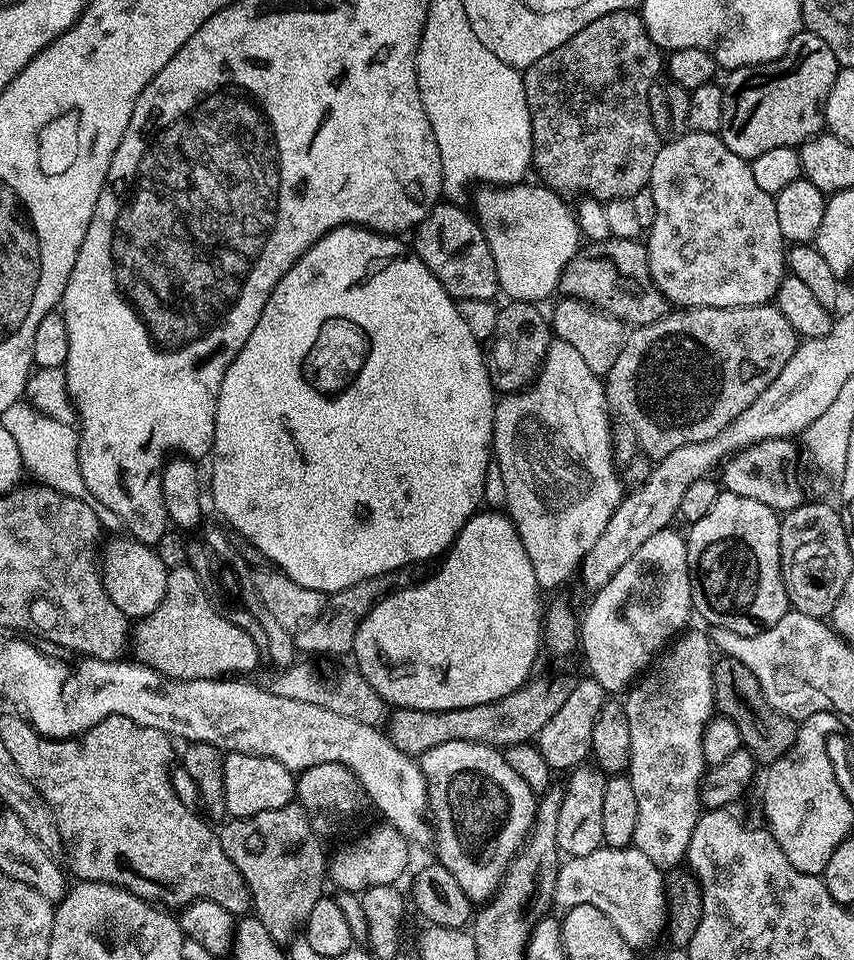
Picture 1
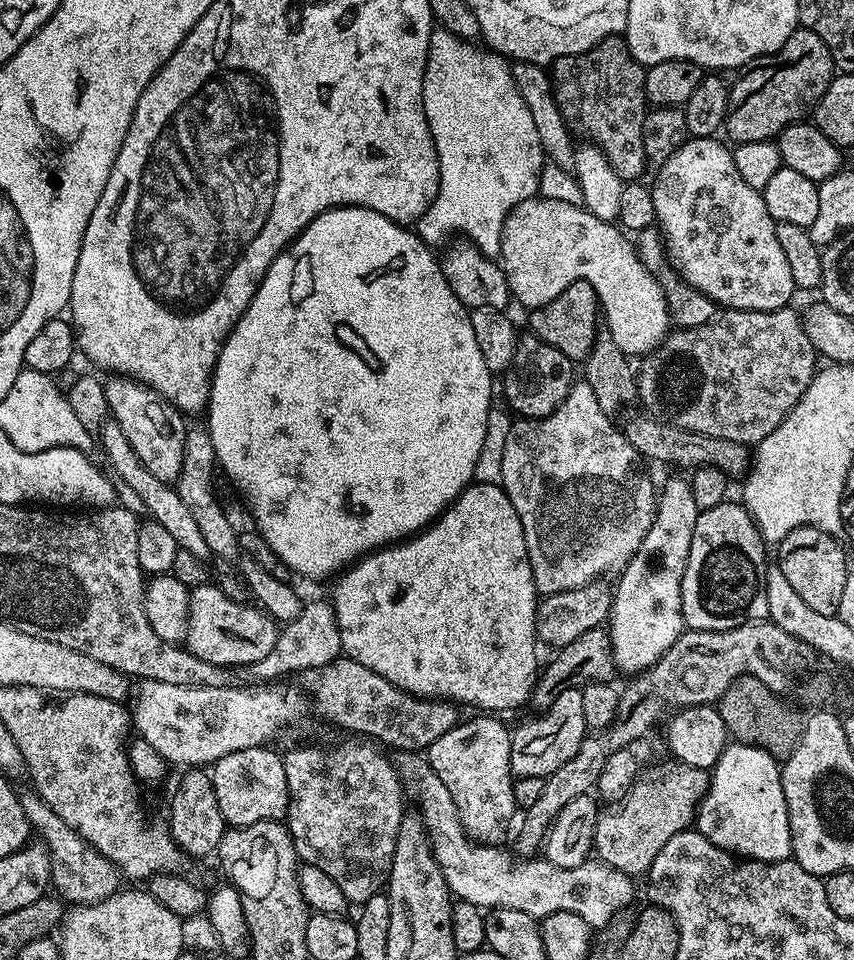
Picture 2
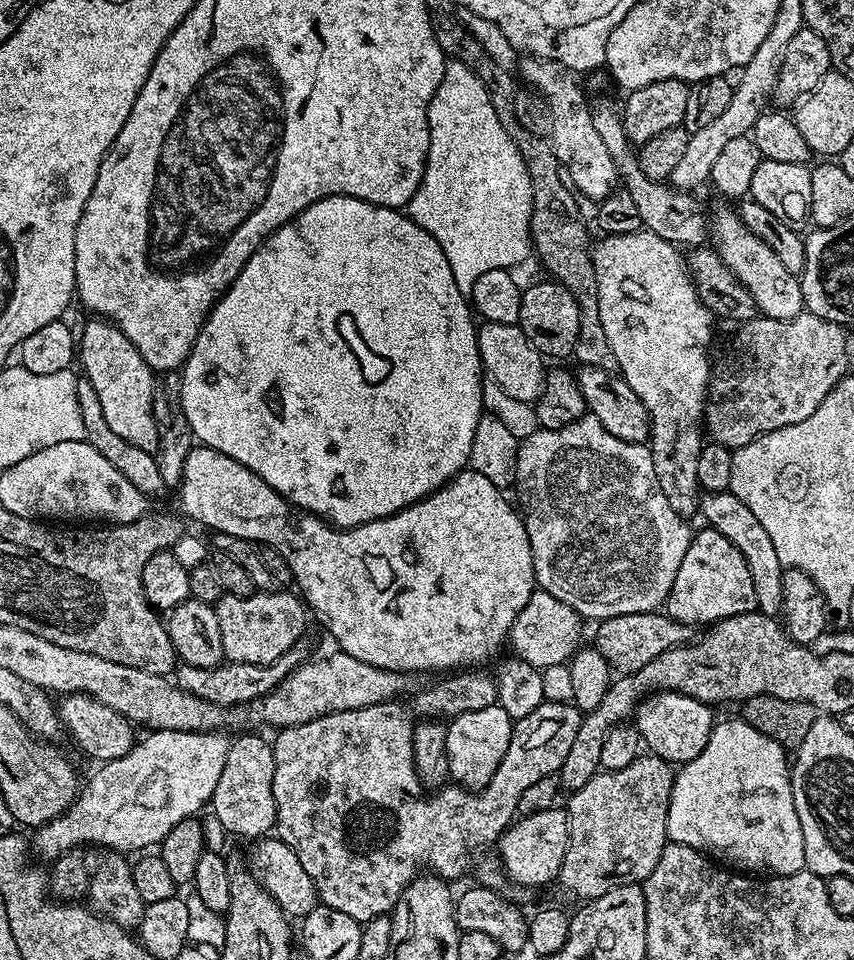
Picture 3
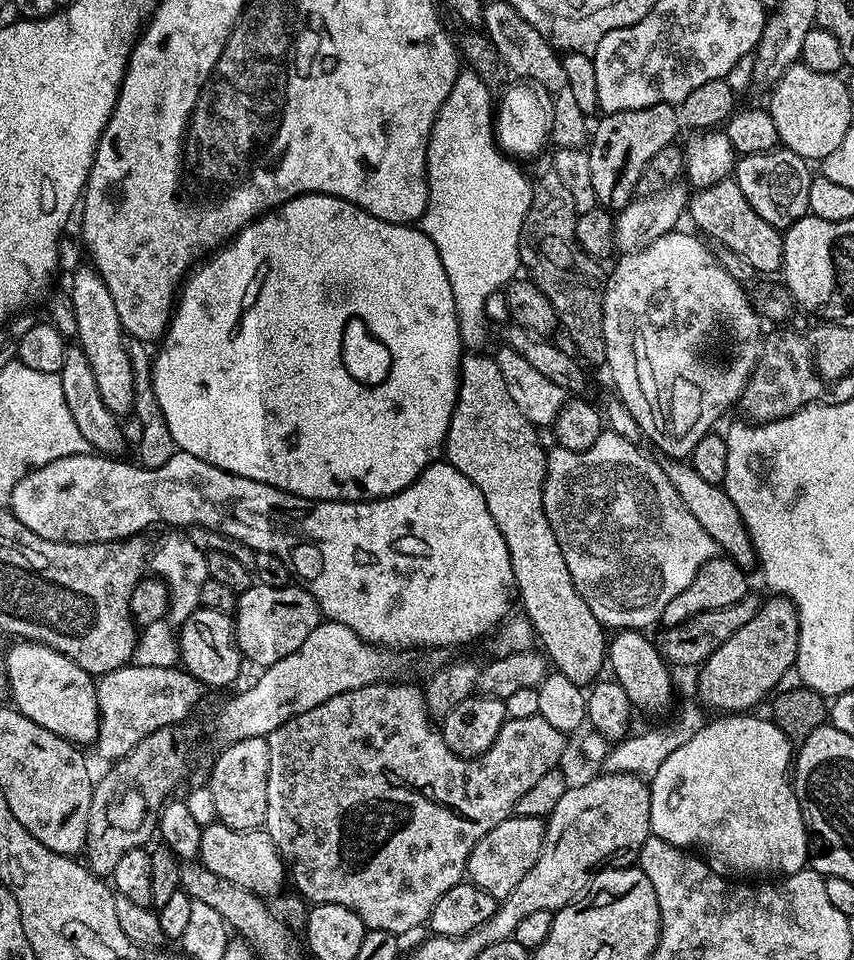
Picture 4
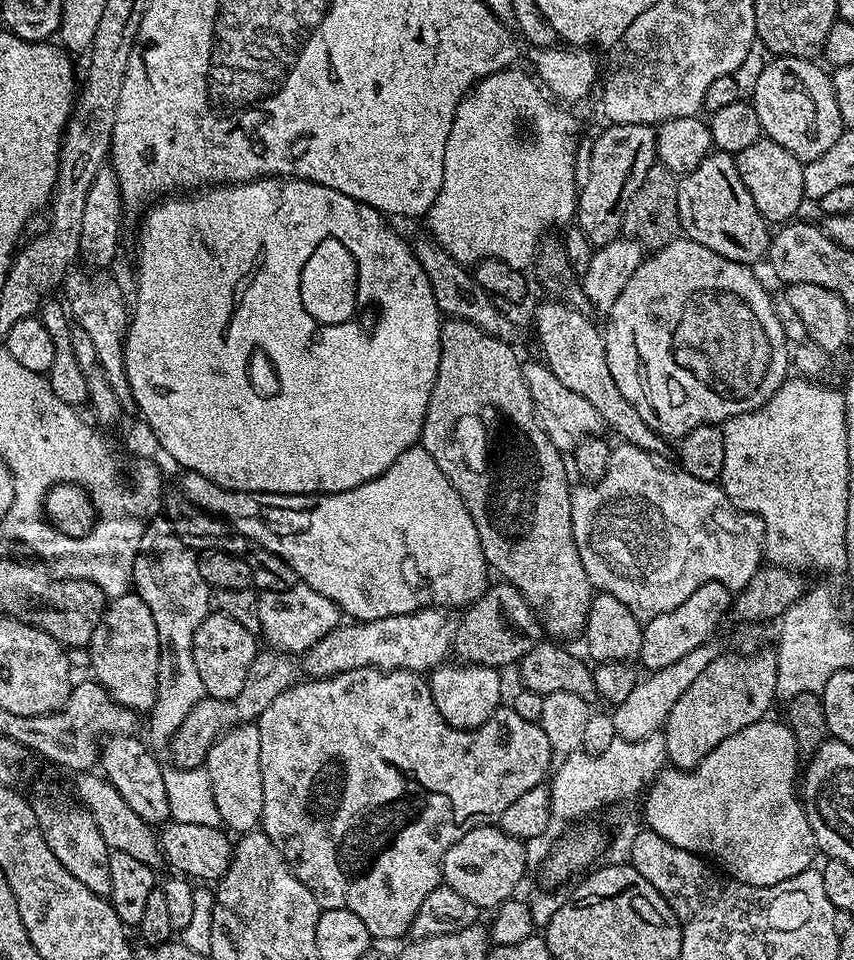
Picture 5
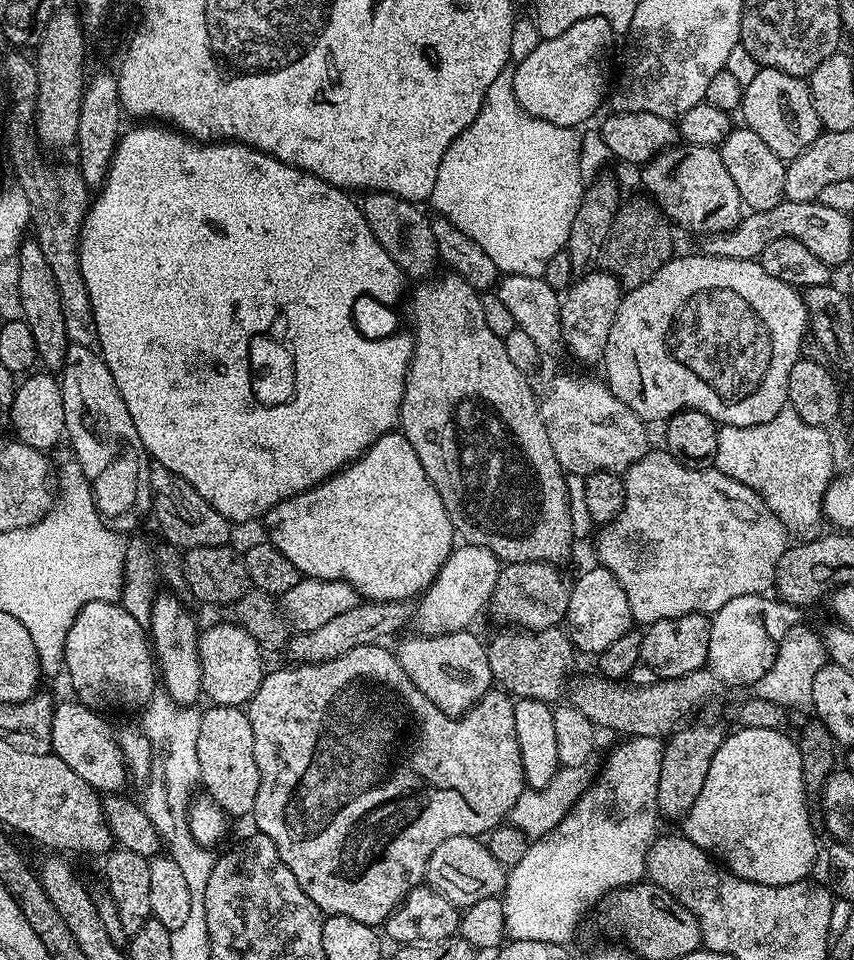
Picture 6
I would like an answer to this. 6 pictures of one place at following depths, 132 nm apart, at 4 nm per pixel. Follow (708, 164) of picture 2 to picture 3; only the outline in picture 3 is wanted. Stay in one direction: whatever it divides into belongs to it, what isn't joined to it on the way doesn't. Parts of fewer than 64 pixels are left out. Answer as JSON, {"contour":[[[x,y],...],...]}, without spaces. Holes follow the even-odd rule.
{"contour":[[[720,208],[716,213],[711,213],[710,236],[713,241],[716,239],[714,247],[722,262],[732,271],[734,278],[738,278],[738,282],[750,291],[761,315],[788,321],[805,309],[799,277],[790,274],[774,250],[744,225],[739,211]]]}

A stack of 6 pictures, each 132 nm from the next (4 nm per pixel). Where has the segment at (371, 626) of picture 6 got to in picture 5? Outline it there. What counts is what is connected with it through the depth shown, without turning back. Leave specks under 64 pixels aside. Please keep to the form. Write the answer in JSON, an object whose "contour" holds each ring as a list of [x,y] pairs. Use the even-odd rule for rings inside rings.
{"contour":[[[275,650],[257,651],[250,666],[250,674],[246,674],[246,683],[240,693],[234,694],[234,698],[229,700],[205,695],[204,699],[193,706],[190,714],[182,718],[178,730],[166,744],[169,754],[172,755],[171,763],[177,768],[199,769],[207,761],[210,746],[214,746],[218,737],[226,735],[231,728],[259,720],[262,710],[266,710],[266,706],[270,706],[270,702],[274,702],[278,694],[282,694],[297,683],[299,676],[296,675],[301,675],[301,672],[301,665],[293,653]]]}

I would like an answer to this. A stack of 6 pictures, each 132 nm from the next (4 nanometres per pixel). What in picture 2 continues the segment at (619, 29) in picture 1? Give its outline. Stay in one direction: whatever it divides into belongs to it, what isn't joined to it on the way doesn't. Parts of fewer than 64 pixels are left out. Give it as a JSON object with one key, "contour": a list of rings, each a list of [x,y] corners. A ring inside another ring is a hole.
{"contour":[[[623,35],[608,36],[602,42],[595,44],[590,50],[582,54],[574,54],[566,58],[558,58],[550,65],[552,91],[556,93],[556,101],[560,113],[575,131],[581,132],[596,147],[606,154],[608,165],[619,174],[625,182],[636,182],[641,179],[644,167],[649,167],[646,150],[642,146],[642,126],[646,115],[646,101],[644,98],[645,65],[638,63],[628,52],[627,43]]]}

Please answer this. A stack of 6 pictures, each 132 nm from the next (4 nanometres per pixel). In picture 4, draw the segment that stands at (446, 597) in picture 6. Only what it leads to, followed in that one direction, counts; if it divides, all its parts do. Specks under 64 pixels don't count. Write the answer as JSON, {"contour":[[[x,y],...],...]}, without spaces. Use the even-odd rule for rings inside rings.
{"contour":[[[324,620],[317,628],[310,630],[310,634],[306,634],[306,642],[302,642],[302,646],[294,650],[294,654],[278,658],[278,662],[259,673],[261,676],[245,692],[238,693],[221,706],[220,713],[216,716],[216,736],[220,739],[219,743],[233,744],[242,738],[259,736],[267,738],[290,718],[306,714],[306,710],[314,710],[314,706],[334,698],[334,694],[346,694],[346,690],[358,690],[362,686],[381,683],[383,678],[391,677],[388,675],[400,668],[400,656],[396,652],[399,651],[362,639],[358,634],[354,634],[354,630],[350,630],[350,626],[342,626],[333,620]]]}

